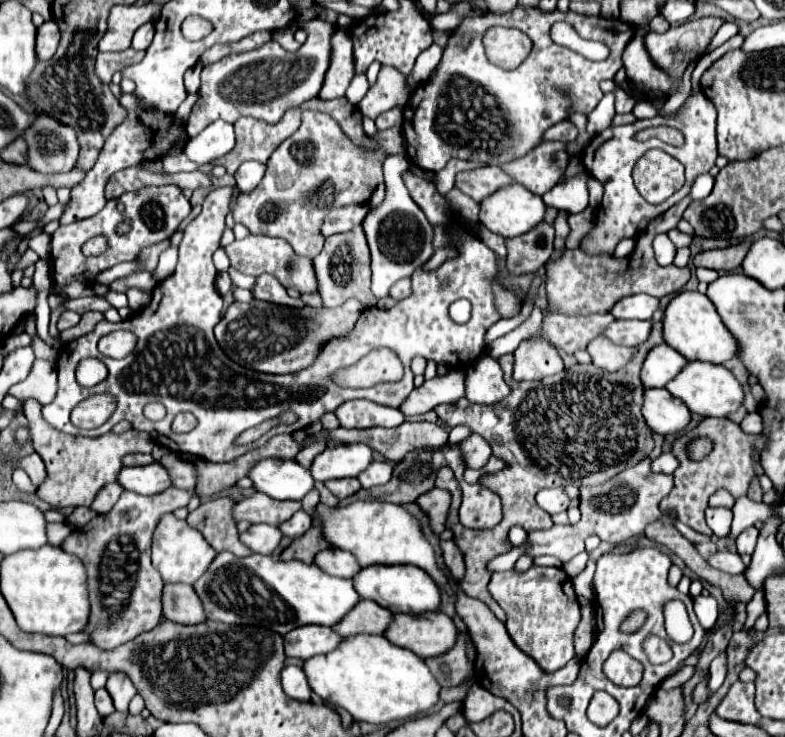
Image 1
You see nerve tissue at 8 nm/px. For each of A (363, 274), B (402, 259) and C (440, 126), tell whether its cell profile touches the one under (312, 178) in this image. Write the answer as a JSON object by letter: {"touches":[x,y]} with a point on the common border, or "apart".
{"A":{"touches":[321,249]},"B":{"touches":[383,161]},"C":{"touches":[403,138]}}

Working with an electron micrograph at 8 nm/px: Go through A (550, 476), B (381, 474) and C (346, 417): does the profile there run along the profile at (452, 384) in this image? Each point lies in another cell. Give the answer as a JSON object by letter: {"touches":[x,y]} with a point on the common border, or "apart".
{"A":{"touches":[448,403]},"B":"apart","C":{"touches":[403,412]}}

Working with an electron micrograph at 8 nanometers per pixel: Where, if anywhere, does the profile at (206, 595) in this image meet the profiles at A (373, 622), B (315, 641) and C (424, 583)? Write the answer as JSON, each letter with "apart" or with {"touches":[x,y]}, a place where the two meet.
{"A":{"touches":[347,613]},"B":{"touches":[309,624]},"C":{"touches":[355,589]}}

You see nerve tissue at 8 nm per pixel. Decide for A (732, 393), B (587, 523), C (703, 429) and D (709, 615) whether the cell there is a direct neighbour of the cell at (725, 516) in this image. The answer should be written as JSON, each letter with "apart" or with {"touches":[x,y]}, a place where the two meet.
{"A":"apart","B":"apart","C":{"touches":[707,522]},"D":"apart"}

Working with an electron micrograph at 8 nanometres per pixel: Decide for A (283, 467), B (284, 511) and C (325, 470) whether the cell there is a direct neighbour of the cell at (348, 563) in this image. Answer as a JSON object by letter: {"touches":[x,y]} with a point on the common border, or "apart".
{"A":"apart","B":"apart","C":"apart"}

